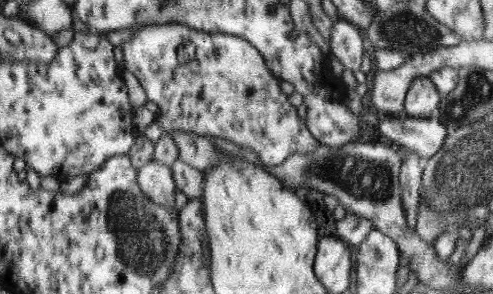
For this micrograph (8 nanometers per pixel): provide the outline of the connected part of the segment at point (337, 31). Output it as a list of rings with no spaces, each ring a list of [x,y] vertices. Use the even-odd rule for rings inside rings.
[[[340,19],[332,26],[330,32],[330,55],[336,56],[345,69],[358,72],[366,42],[362,29],[346,19]]]

